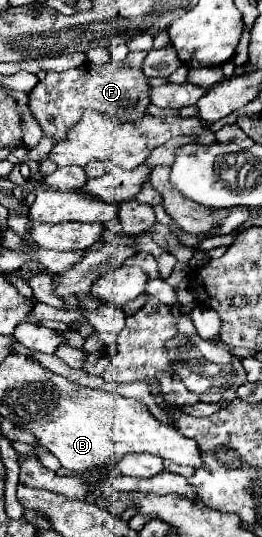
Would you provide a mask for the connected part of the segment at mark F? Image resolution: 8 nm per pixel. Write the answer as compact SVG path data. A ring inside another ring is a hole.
M125 44L108 47L110 60L104 65L95 63L85 63L85 67L75 67L63 73L51 71L47 73L45 79L41 79L33 91L29 93L29 109L39 121L43 133L51 135L53 139L61 141L79 119L85 109L95 109L99 113L107 113L111 117L123 119L123 121L133 121L141 115L145 115L145 109L149 105L147 97L147 79L143 75L143 61L147 57L145 51L131 51ZM120 62L125 63L125 67L119 67Z

